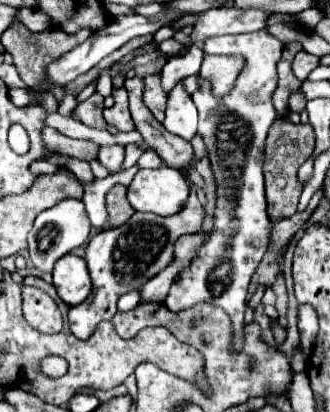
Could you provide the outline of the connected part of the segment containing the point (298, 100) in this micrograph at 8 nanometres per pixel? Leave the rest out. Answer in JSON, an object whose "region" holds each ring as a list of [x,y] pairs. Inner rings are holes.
{"region":[[[298,90],[298,92],[292,92],[292,94],[290,94],[288,108],[290,108],[292,112],[298,112],[298,114],[300,114],[300,112],[306,108],[306,98],[304,98],[302,90]]]}

